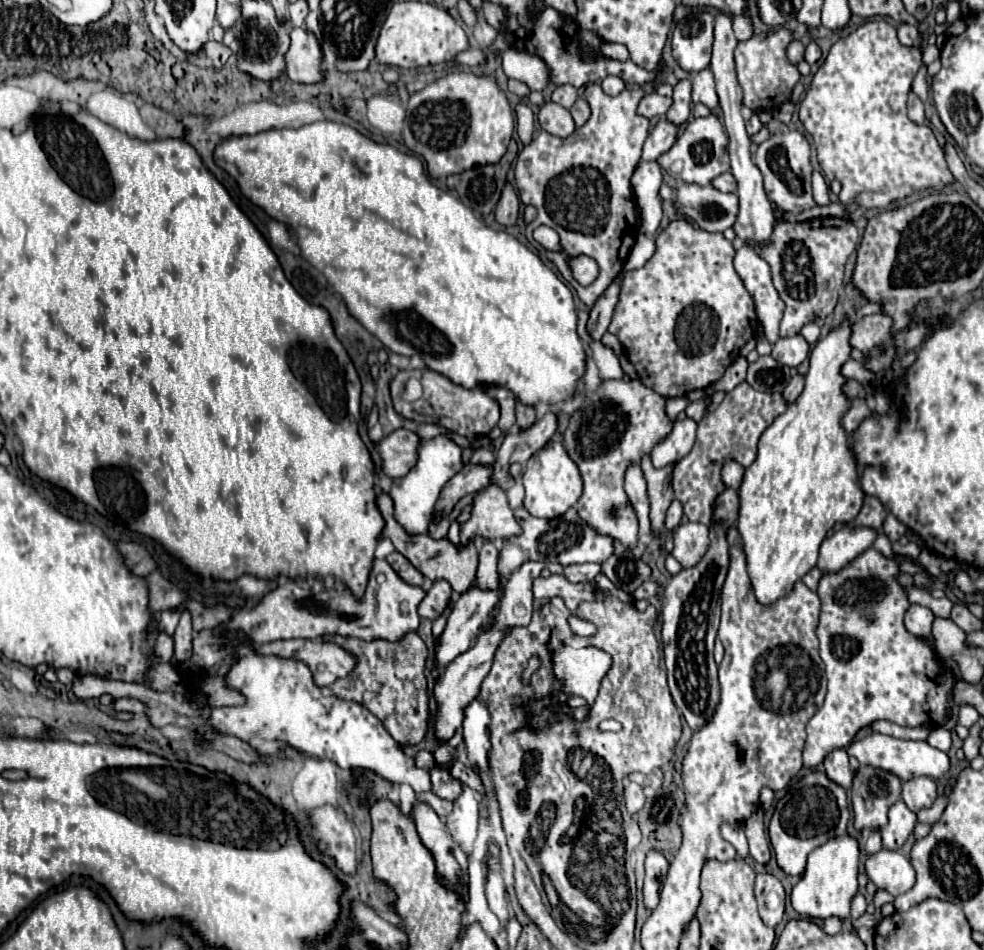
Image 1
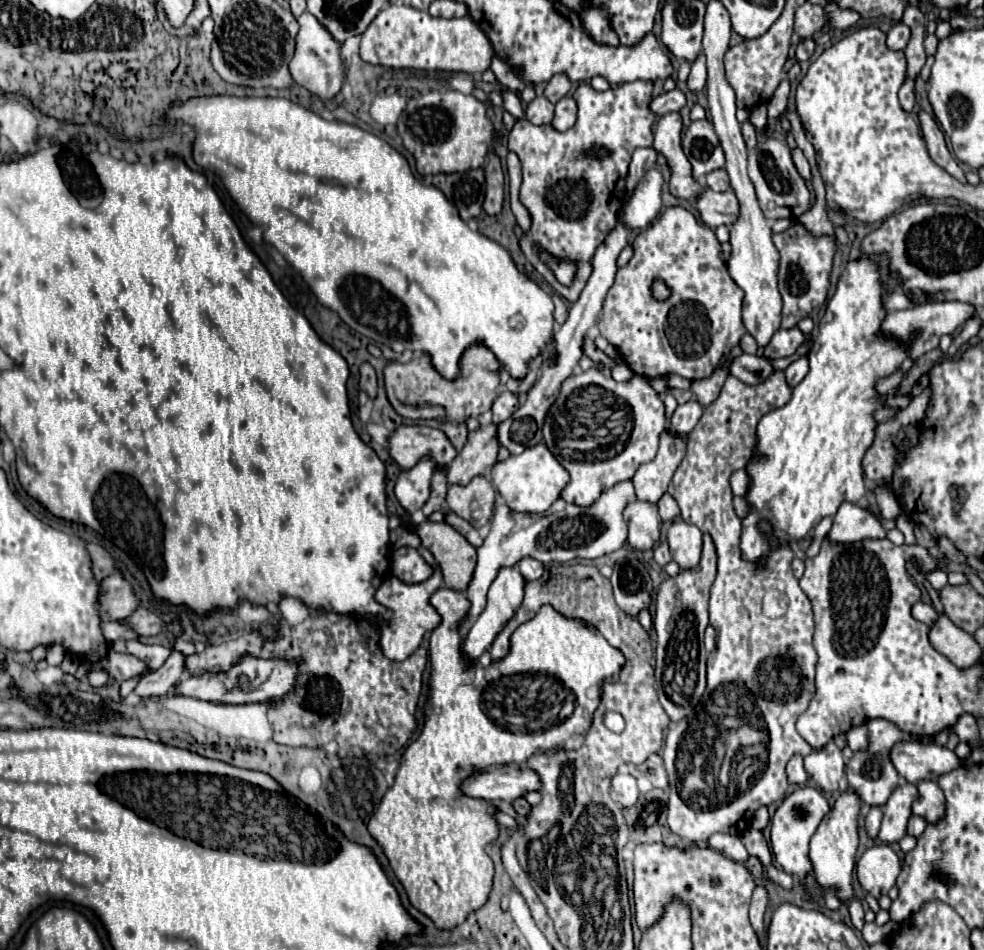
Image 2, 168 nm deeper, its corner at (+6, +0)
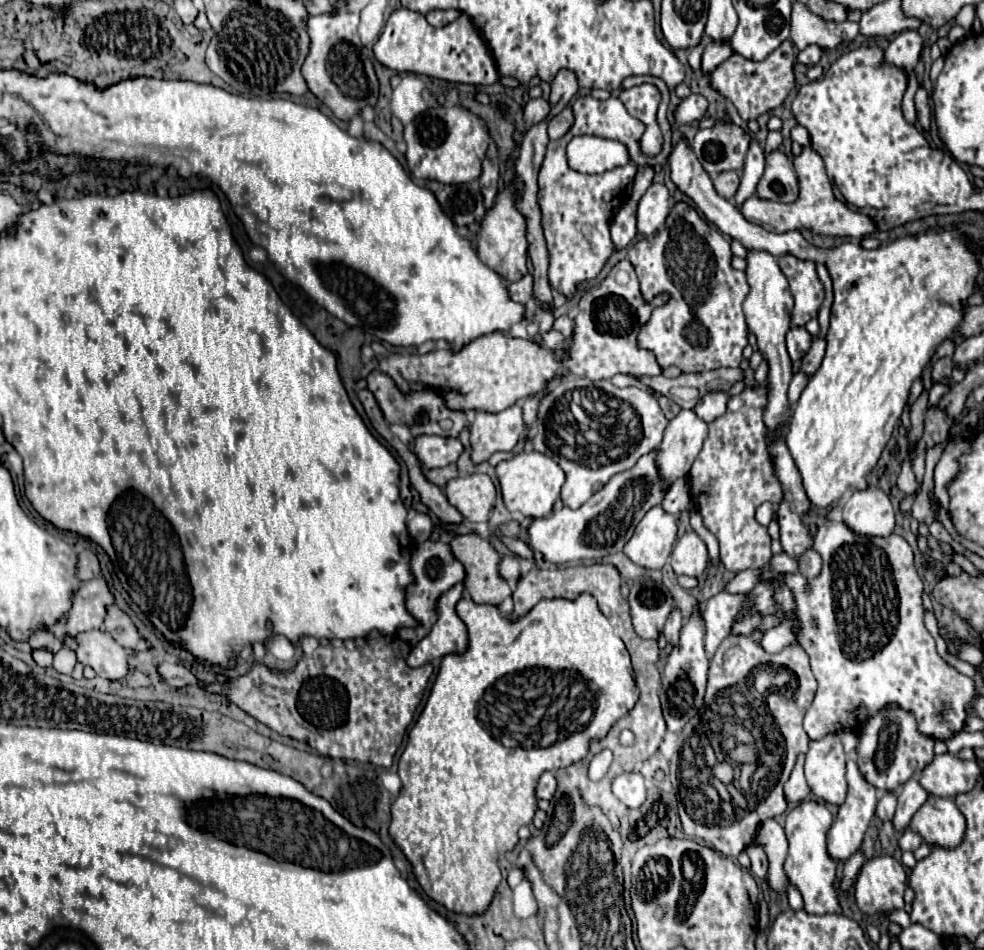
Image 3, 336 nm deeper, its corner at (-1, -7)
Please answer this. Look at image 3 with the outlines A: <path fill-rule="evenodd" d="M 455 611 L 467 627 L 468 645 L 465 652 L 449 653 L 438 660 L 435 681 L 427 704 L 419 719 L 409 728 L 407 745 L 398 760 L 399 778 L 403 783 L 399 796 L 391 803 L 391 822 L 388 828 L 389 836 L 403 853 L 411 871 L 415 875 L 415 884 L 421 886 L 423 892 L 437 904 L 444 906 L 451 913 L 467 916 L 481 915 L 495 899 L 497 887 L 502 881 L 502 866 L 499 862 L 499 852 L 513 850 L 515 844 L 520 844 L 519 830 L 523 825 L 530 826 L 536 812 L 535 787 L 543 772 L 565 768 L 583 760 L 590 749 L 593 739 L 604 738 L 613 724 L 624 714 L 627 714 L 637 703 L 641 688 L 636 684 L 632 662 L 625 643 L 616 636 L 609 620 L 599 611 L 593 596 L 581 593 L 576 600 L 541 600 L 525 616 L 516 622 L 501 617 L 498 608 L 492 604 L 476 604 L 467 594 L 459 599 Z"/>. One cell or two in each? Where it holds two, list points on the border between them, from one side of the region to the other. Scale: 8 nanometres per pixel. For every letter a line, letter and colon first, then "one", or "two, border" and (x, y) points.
A: one

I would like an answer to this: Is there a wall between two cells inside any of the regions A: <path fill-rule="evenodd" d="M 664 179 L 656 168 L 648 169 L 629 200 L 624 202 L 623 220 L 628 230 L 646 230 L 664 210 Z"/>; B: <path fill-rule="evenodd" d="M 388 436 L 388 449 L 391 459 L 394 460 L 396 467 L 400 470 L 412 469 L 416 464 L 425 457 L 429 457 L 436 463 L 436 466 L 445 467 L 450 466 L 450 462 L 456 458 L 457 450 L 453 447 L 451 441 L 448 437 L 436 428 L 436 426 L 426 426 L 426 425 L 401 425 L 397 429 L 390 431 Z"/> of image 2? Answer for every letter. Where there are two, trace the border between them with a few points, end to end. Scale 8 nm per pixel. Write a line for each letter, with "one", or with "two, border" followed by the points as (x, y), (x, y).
A: one
B: one

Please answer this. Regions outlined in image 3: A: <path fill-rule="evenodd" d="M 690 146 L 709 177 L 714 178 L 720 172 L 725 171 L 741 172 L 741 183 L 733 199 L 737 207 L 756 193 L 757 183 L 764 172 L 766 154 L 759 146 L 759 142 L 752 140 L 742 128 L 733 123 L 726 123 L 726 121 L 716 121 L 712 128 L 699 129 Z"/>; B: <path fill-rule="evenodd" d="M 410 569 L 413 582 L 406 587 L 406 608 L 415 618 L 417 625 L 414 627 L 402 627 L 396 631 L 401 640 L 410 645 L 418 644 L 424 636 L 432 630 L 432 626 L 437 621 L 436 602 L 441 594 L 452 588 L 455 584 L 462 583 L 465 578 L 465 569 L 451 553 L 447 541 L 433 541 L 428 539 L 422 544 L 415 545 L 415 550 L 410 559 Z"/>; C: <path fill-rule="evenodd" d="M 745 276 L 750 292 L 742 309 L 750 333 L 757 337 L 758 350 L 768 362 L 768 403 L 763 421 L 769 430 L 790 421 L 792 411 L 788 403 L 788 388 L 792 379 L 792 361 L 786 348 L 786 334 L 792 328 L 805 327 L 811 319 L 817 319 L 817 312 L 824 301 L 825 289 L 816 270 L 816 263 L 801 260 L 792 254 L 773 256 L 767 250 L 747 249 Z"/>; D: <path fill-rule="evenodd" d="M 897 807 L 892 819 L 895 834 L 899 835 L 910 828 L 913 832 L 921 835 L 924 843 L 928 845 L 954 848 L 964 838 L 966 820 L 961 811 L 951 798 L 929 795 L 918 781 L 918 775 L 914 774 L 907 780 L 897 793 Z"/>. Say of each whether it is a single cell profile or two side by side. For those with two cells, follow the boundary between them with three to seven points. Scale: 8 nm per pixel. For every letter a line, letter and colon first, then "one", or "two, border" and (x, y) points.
A: two, border (751, 139), (744, 155), (741, 171)
B: one
C: two, border (778, 257), (778, 266), (786, 277), (793, 298), (790, 314), (792, 325)
D: two, border (930, 795), (912, 816), (908, 827)

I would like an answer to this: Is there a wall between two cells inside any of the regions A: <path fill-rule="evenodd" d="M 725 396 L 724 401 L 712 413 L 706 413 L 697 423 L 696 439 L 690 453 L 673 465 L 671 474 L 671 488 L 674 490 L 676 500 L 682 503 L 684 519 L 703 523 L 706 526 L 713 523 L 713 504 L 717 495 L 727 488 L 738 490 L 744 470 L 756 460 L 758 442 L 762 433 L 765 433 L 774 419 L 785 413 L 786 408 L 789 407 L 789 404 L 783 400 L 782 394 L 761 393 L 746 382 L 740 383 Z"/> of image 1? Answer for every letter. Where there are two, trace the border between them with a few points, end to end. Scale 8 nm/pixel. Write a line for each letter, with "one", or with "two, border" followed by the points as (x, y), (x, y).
A: two, border (744, 469), (738, 462), (729, 457), (722, 464), (720, 477), (726, 488)

